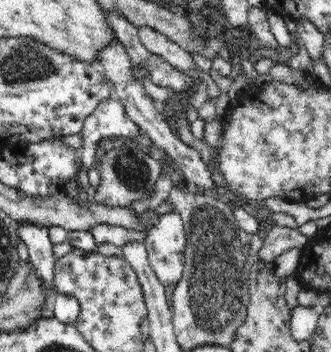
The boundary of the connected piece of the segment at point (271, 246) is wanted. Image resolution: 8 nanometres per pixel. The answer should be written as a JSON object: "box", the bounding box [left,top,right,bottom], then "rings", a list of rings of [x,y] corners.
{"box":[258,224,309,263],"rings":[[[273,224],[270,231],[262,239],[261,249],[258,251],[258,258],[265,263],[273,263],[274,259],[287,252],[292,247],[303,250],[309,243],[309,237],[298,230],[287,226]]]}

